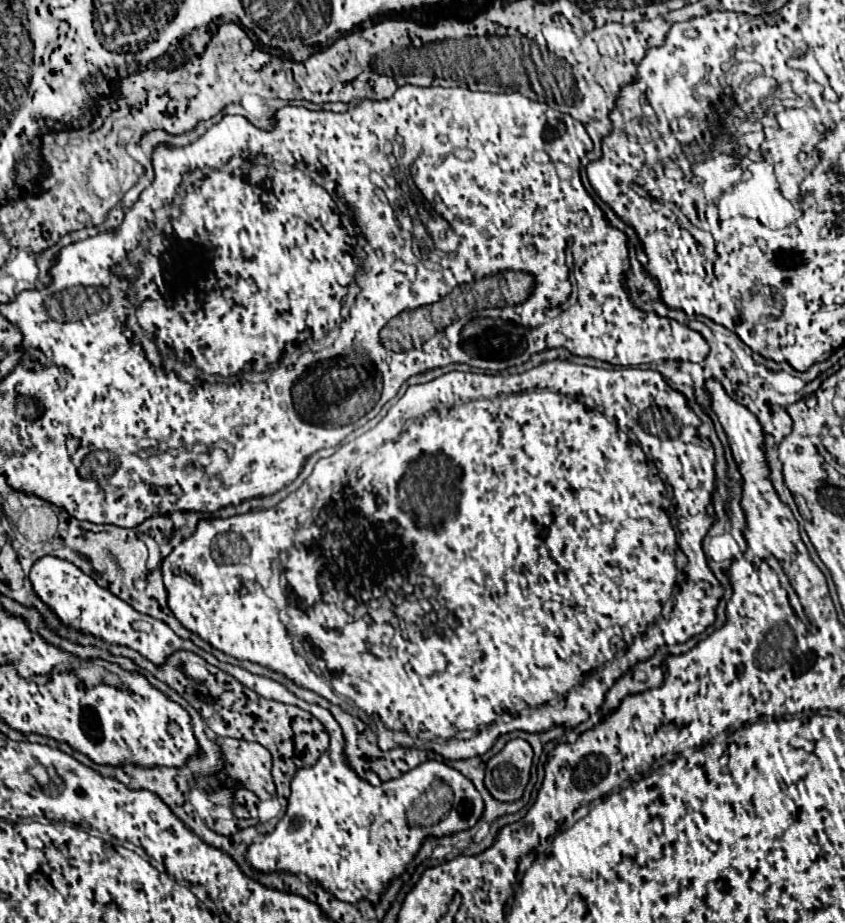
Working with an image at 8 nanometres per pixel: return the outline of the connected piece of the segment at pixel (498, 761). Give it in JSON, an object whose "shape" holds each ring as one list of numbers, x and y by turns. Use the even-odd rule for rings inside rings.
{"shape":[[510,740,502,752,488,760,486,790,500,802,514,802,522,798,530,778,532,748,526,740]]}

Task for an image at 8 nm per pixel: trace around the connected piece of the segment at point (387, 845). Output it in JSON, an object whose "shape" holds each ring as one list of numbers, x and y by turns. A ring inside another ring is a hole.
{"shape":[[206,652,200,656,260,696,308,710,326,724,326,732,330,736,330,746,320,756,318,764,314,764,314,768,302,768,302,772,294,776,288,808,284,818,276,824,276,830,266,834,262,842,247,848,246,859,256,870,270,872,286,868,286,872,306,874,310,880,326,884,326,890,332,890,332,894,342,902,354,904,360,900,370,900,372,904,378,904,386,886,408,868,426,838,442,838,468,830,482,816,484,802,480,792,470,784,470,780,444,762,428,760,396,780,388,780,380,786,368,784,350,768,344,754,342,730,328,710,296,698,274,680,254,676,240,666,222,664],[470,798,474,798,474,820,468,820,472,818,470,814,462,814,464,820,446,820,454,808,460,808,460,804]]}

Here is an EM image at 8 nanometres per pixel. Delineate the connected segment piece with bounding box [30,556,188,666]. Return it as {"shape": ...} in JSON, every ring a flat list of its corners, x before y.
{"shape":[[44,556,32,566,30,582,36,596,58,616,64,626,70,626,82,634,96,636,110,644,138,650,156,666,164,666,168,656,172,656,174,652,188,650,188,644,182,644,182,638,178,638,162,620,154,620,152,616,136,612,130,604,114,596,110,590,100,588,90,576,74,568,74,564,70,564,68,560]]}

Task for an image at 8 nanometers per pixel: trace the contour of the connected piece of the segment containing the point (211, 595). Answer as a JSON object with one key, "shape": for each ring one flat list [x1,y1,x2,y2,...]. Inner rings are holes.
{"shape":[[558,358,558,360,542,362,540,366,528,370,528,372,524,372,524,374,516,374,516,376,490,376,490,374,472,374,472,372,448,372,448,374,442,374,442,376,438,376,438,378,426,382,426,384,408,386,406,394,388,410,388,414,386,414,382,422,378,422,376,428,372,428,370,432,358,436,356,440,352,440,351,443,348,442,343,450,338,448,334,454,335,450,329,448,329,450,326,449,324,452,314,453,316,454,318,462,316,462,312,474,304,480,304,482,310,484,310,486,304,484,304,486,300,486,296,492,290,492,290,494,288,494,284,500,280,500,274,508,252,510,249,513,229,518,204,518,204,520,200,520,200,522,196,524,196,530,194,530,188,538,184,538,184,540,162,560,162,578,164,578,166,592,168,592,168,608,170,608,170,612,176,616,176,620,178,620,186,630,198,634,204,642,212,644,212,648,216,648,216,650,220,650,220,652,224,652,224,654,228,654,228,656,234,656,234,658,238,658,238,660,250,660,250,662,254,662,254,664,260,664,260,666,264,666,264,668,270,668,270,670,274,670,274,672,286,676,286,678,292,680,294,684,298,684,298,686,302,686,302,688,308,688,308,690,312,690,312,692,324,696,326,700,332,700,332,692,338,694,340,700,352,700,352,702,356,704,356,708,364,712,366,720,370,720,370,724,374,724,372,730,374,730,376,736,378,736,378,746,380,746,380,750,390,750,390,748,400,746,398,742,394,742,394,738,386,738,386,730,392,730,392,732,402,732,402,734,406,734,408,738,414,738,414,742,410,742,410,746,414,746,414,748,432,750,432,752,444,756,446,760,466,760,466,758,474,758,474,756,480,756,480,754,488,752,488,750,492,748,492,744,498,740,498,736,508,734,508,732,512,732,512,730,546,732,546,730,550,730,550,728,554,728,554,726,562,726,562,728,566,728,566,730,576,728,578,724,582,724,584,720,588,720,592,714,596,714,596,712,602,708,606,692,612,688,612,684,614,684,620,676,624,676,636,662,648,660,648,658,652,656,652,652,648,652,648,648,646,648,646,634,648,634,648,628,654,626,654,624,660,620,660,610,662,610,664,602,670,598,670,592,672,592,672,588,674,588,674,584,676,584,676,558,674,558,676,546,678,546,680,550,684,550,684,554,688,556,688,568,686,568,686,582,682,582,680,592,678,592,678,596,674,598,674,608,672,608,670,620,668,620,668,630,672,632,674,642,676,642,676,644,682,644,682,642,690,640,692,636,702,634,702,632,704,632,710,624,714,624,714,620,716,620,716,606,718,606,718,602,720,602,720,598,722,598,722,594,724,594,724,588,720,586,718,580,712,578,712,572,710,572,710,566,708,566,708,558,706,558,706,554,702,552,702,538,706,536,708,528,710,528,712,522,714,522,714,516,708,512,708,506,712,504,714,482,716,482,716,472,714,472,716,456,714,456,714,448,712,448,710,440,704,440,704,438,700,438,700,436,696,434,696,432,698,432,698,426,700,426,700,418,698,418,698,416,694,414,694,410,688,406,686,396,684,396,682,392,676,392,674,388,670,388,670,384,664,380,664,376,662,376,660,372,654,372,654,370,638,370,638,368,604,370,604,368,580,366,580,364,574,364,574,362,568,362,568,360,560,360,560,358],[522,392,534,392,534,394,538,392,538,396,534,396,534,400,538,400,538,412,534,412,532,418,530,418,530,412,528,412,528,420,532,420,532,422,528,422,528,424,530,424,530,426,528,426,528,432,520,432,520,428,518,428,518,396,522,396],[596,404,602,404,602,410,598,410],[642,448,644,448,644,450,650,450,650,454,652,454,656,460,662,462,660,472,666,476,666,482,658,476,658,470,656,470,654,462,646,458,646,454,642,452],[666,484,668,484,670,488,674,488,676,518,680,520,680,526,678,526,680,538,676,538,676,530,674,530,672,520,670,520,670,514,668,514,668,510,666,510,666,504,668,504,668,498,666,498],[282,572,284,572,284,576,286,576,286,580,288,580,290,590,292,590,292,592,290,592,290,594,292,594,292,600,294,600,294,602,290,602,292,612,294,612,294,606,300,606,300,604,302,604,294,592,306,588,306,584,312,584,312,588,316,590,314,594,318,594,320,608,316,608,316,610,314,610,314,608,298,608,298,610,304,610,304,612,310,612,310,610,314,612,314,614,306,614,306,618,302,618,302,620,306,620,306,626,308,626,308,628,296,626,296,620,294,620,294,622,290,622,290,628,286,630,286,626,280,622,278,606,274,604,274,600,272,600,270,596,266,596,265,587,279,586],[288,634,294,636,294,638,298,638,298,640,306,640,306,642,312,646,312,650,314,650,316,656,314,656,314,660,312,660,310,664,306,664,306,660,300,658,300,656,294,652,294,648,292,648,292,638,290,638]]}

